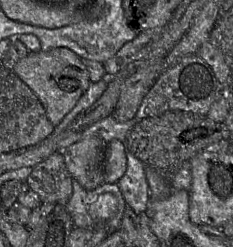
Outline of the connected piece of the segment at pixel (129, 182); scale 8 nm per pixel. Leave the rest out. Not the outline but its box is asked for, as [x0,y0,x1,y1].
[117,150,149,215]

